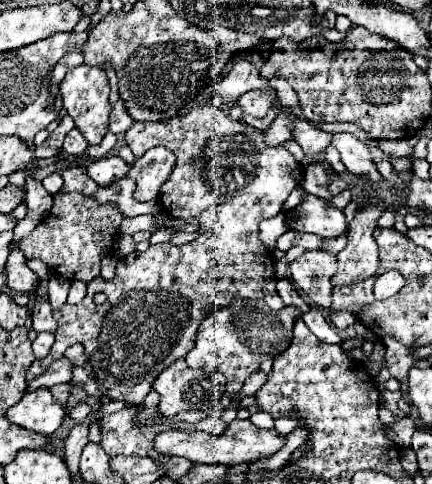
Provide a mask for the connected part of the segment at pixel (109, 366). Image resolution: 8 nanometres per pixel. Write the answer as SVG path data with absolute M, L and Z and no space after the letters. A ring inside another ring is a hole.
M212 104L194 106L188 114L182 114L170 120L134 122L126 130L124 140L136 158L142 157L152 146L164 146L174 152L176 166L168 176L168 180L160 186L158 202L162 206L162 212L168 212L176 220L198 218L200 232L196 240L182 246L166 242L166 244L150 246L142 254L124 256L122 260L118 260L116 274L112 280L104 280L102 276L98 276L92 282L88 282L88 292L80 304L76 306L64 304L52 310L52 316L58 322L56 342L48 356L36 360L28 368L28 380L32 376L43 374L54 360L64 356L64 350L70 348L72 344L82 344L94 368L102 396L136 406L136 404L142 404L146 394L152 390L152 382L158 378L158 374L174 360L184 358L190 352L196 340L196 330L204 320L204 316L212 312L212 308L230 304L230 298L234 296L264 298L268 302L270 298L278 298L272 254L258 238L258 224L264 218L272 218L282 210L288 194L292 192L292 188L298 186L298 180L302 180L304 170L300 162L296 162L296 158L286 148L282 146L264 148L264 144L260 142L260 136L256 136L254 130L250 130L246 124L240 124L238 120L232 120L224 110ZM96 292L108 294L108 300L102 306L96 306L92 302L92 296Z

